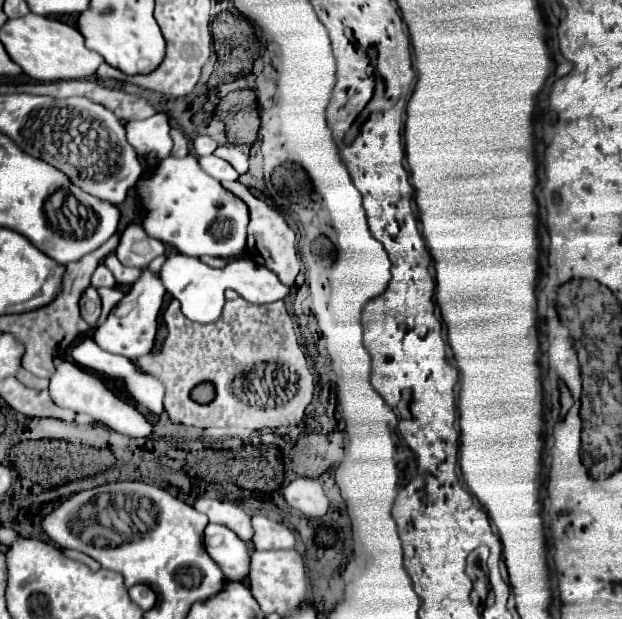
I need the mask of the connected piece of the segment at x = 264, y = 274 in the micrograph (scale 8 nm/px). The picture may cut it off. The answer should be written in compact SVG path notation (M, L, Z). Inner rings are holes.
M175 253L175 255L167 257L167 261L163 263L163 267L159 271L159 277L161 277L167 293L181 303L183 315L197 323L213 323L221 317L225 289L237 291L249 303L273 303L273 301L285 299L289 295L289 287L283 285L273 271L269 271L267 267L263 267L247 257L233 259L223 269L213 269L213 267L205 265L199 257Z

